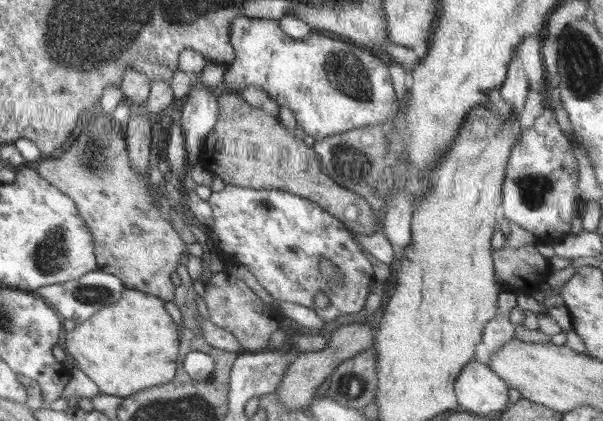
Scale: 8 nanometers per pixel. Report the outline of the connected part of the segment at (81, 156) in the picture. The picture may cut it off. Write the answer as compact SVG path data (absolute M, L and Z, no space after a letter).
M94 114L82 134L70 144L70 148L60 158L42 158L36 166L36 172L50 184L54 184L58 190L62 190L66 196L76 202L80 216L84 218L90 236L94 238L94 258L98 260L98 270L118 276L126 288L140 290L144 294L156 296L164 302L172 302L174 298L174 286L170 284L168 276L178 266L178 260L182 254L186 254L188 244L184 244L176 230L158 214L156 210L156 194L152 194L148 188L148 174L140 174L130 166L130 156L124 140L124 132L120 126L114 124L114 120L108 114Z

